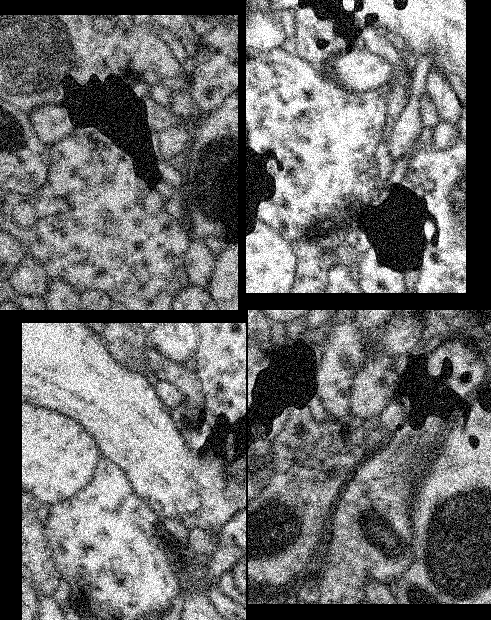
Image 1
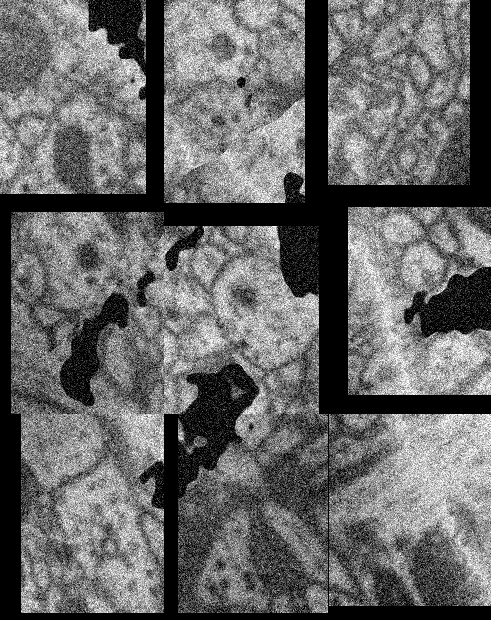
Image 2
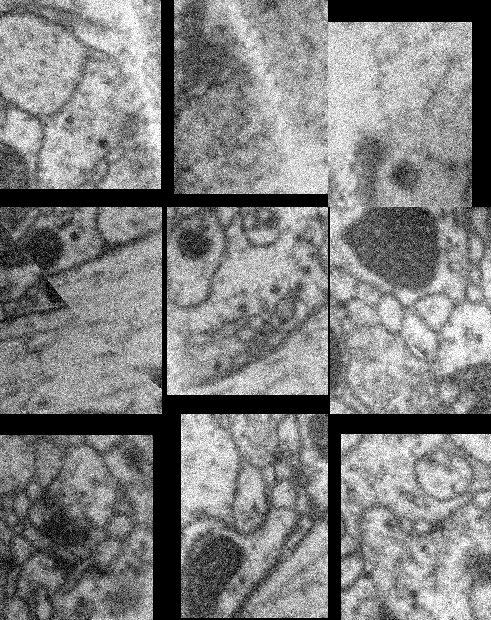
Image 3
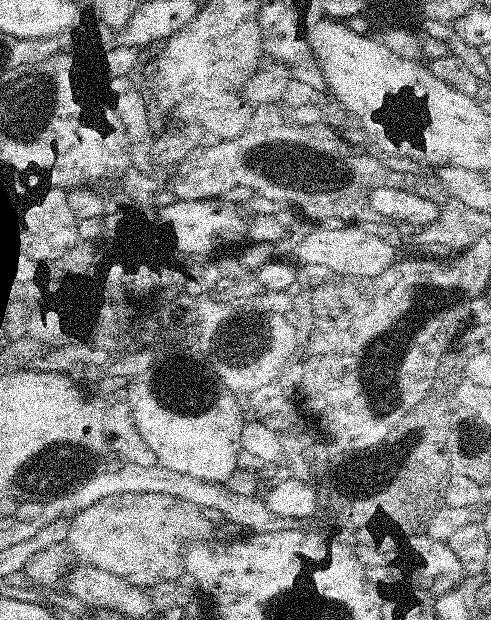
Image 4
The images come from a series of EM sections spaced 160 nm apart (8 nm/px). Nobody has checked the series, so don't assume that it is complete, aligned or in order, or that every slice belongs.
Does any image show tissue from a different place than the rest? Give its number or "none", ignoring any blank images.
4

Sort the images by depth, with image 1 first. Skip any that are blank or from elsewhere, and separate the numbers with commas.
1, 2, 3

